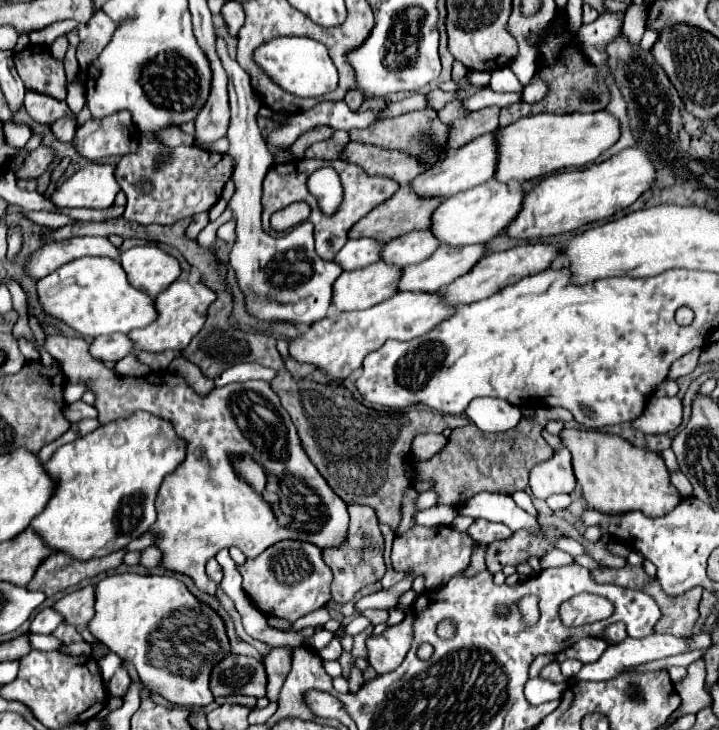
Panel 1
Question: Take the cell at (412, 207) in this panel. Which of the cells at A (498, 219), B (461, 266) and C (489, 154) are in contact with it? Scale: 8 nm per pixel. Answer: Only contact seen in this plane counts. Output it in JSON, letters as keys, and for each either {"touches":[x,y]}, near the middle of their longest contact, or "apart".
{"A":{"touches":[435,211]},"B":"apart","C":{"touches":[424,196]}}

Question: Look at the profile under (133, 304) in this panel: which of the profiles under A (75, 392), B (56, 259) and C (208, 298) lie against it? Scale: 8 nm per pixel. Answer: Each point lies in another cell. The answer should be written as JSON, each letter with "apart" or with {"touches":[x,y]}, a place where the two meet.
{"A":"apart","B":{"touches":[74,260]},"C":{"touches":[150,322]}}

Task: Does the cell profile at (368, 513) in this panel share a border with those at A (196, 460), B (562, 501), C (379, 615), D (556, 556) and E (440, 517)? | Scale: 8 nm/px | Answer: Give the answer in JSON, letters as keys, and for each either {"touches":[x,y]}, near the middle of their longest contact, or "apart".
{"A":{"touches":[344,531]},"B":"apart","C":"apart","D":"apart","E":"apart"}

